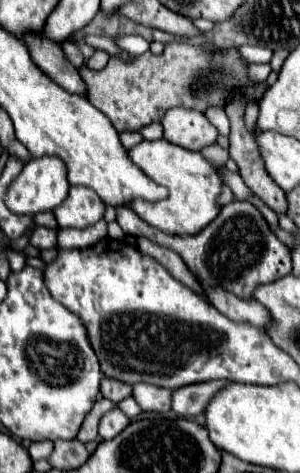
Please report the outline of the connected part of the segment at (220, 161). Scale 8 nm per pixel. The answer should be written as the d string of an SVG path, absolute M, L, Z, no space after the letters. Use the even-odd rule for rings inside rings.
M218 144L206 146L206 148L202 148L200 152L202 152L202 156L212 164L212 168L214 168L216 172L218 172L218 168L222 168L222 166L226 164L226 160L228 160L228 152L226 152L222 146L218 146Z

